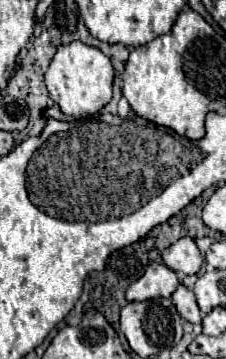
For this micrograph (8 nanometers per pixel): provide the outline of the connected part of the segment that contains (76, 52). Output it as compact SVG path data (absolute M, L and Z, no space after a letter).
M82 42L60 46L50 62L50 68L44 74L50 98L66 116L72 118L86 118L98 114L112 100L112 80L114 68L110 58L104 56L98 48L86 46Z

